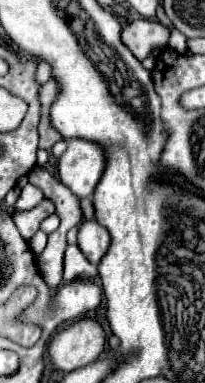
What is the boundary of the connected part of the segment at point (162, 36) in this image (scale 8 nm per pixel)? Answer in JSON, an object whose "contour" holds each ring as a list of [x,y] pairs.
{"contour":[[[146,18],[128,22],[122,30],[124,44],[134,52],[138,60],[144,60],[154,46],[168,44],[168,38],[170,38],[168,28],[164,28],[156,20],[146,20]]]}

